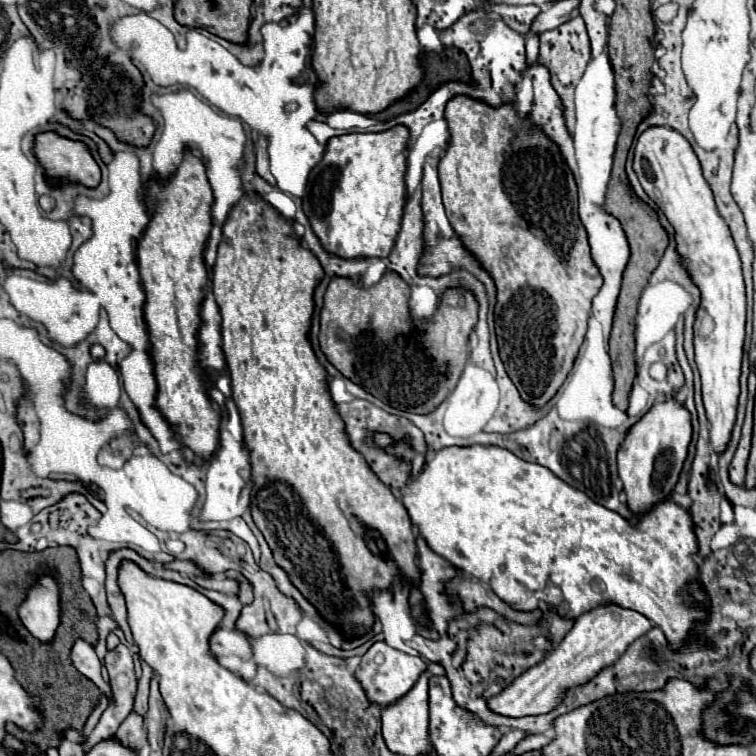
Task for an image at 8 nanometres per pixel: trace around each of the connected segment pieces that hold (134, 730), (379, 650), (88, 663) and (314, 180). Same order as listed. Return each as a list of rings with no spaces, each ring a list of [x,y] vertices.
[[[130,713],[124,721],[122,727],[118,727],[118,731],[114,733],[114,737],[128,749],[132,751],[140,751],[142,743],[146,741],[146,731],[144,731],[144,717]]]
[[[378,641],[362,657],[362,661],[360,661],[358,669],[356,669],[356,679],[362,683],[366,695],[368,695],[368,699],[372,703],[378,703],[378,705],[386,707],[386,705],[398,701],[402,695],[406,695],[406,691],[410,691],[410,687],[416,683],[416,679],[420,677],[420,673],[424,669],[426,669],[426,663],[422,661],[422,657],[406,655],[402,651],[392,649],[384,641]]]
[[[80,639],[76,640],[74,647],[72,647],[72,663],[74,667],[88,679],[95,683],[95,685],[105,694],[108,701],[112,701],[112,691],[108,683],[106,683],[101,675],[101,662],[95,653],[92,645]]]
[[[402,125],[382,133],[348,133],[342,137],[334,137],[326,143],[324,157],[310,173],[306,195],[302,199],[302,209],[324,251],[348,261],[370,257],[384,259],[390,255],[396,235],[400,231],[400,221],[406,205],[406,143],[408,129]]]

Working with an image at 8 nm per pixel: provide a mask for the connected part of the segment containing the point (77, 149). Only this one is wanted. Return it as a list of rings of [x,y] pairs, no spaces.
[[[40,133],[34,153],[52,177],[80,181],[86,187],[100,183],[100,167],[80,141],[68,141],[56,133]]]

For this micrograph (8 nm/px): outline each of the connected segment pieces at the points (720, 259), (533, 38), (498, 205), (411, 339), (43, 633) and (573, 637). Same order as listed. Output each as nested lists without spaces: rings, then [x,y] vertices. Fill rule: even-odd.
[[[650,127],[644,133],[640,133],[634,141],[634,161],[632,167],[636,171],[636,177],[646,191],[646,195],[658,205],[658,209],[666,215],[674,229],[674,241],[676,241],[676,253],[680,255],[686,273],[694,281],[694,285],[700,289],[700,307],[696,311],[694,321],[694,357],[696,365],[702,377],[702,397],[708,421],[712,425],[710,429],[710,441],[714,445],[716,453],[722,453],[726,449],[726,443],[730,441],[730,433],[736,421],[736,405],[738,405],[738,393],[740,393],[740,365],[742,365],[742,347],[744,347],[744,321],[746,321],[746,297],[744,297],[744,281],[742,281],[742,267],[740,257],[734,247],[734,239],[730,235],[730,229],[726,227],[726,221],[718,215],[714,195],[710,191],[710,185],[706,183],[700,161],[696,153],[692,151],[690,143],[670,127]],[[644,159],[650,167],[650,173],[644,169]]]
[[[526,33],[526,63],[528,63],[528,67],[534,65],[536,57],[538,57],[538,35]]]
[[[458,95],[446,105],[446,121],[450,127],[450,147],[438,167],[446,215],[460,243],[496,283],[494,323],[506,373],[522,399],[542,409],[572,369],[584,341],[592,299],[602,287],[602,277],[590,259],[590,245],[578,217],[574,177],[556,143],[538,133],[538,129],[532,129],[526,119],[516,117],[516,109],[510,103],[494,109]]]
[[[386,271],[384,277],[370,289],[358,289],[356,281],[352,279],[332,279],[320,309],[318,341],[326,359],[346,379],[394,409],[428,415],[452,393],[464,371],[468,361],[468,337],[478,321],[478,303],[470,293],[462,289],[450,289],[442,297],[432,321],[412,321],[408,299],[410,287],[390,271]]]
[[[42,577],[38,585],[28,591],[26,601],[18,609],[26,629],[40,641],[50,641],[60,623],[60,601],[54,579]]]
[[[618,605],[596,607],[576,619],[568,635],[560,641],[558,647],[554,647],[544,657],[544,661],[540,661],[538,665],[534,665],[532,669],[516,677],[502,693],[490,697],[488,709],[504,717],[526,717],[526,715],[550,713],[562,703],[568,689],[588,683],[590,679],[594,679],[594,675],[598,675],[598,671],[614,665],[620,659],[620,655],[628,649],[628,645],[634,639],[648,633],[650,629],[652,629],[652,623],[636,611],[622,609]]]

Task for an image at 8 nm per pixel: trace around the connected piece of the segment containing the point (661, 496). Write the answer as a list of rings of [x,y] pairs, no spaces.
[[[674,397],[656,401],[656,405],[628,431],[624,443],[618,449],[618,475],[624,483],[626,503],[634,517],[644,515],[672,495],[688,455],[690,439],[690,413],[686,407],[678,405]]]

